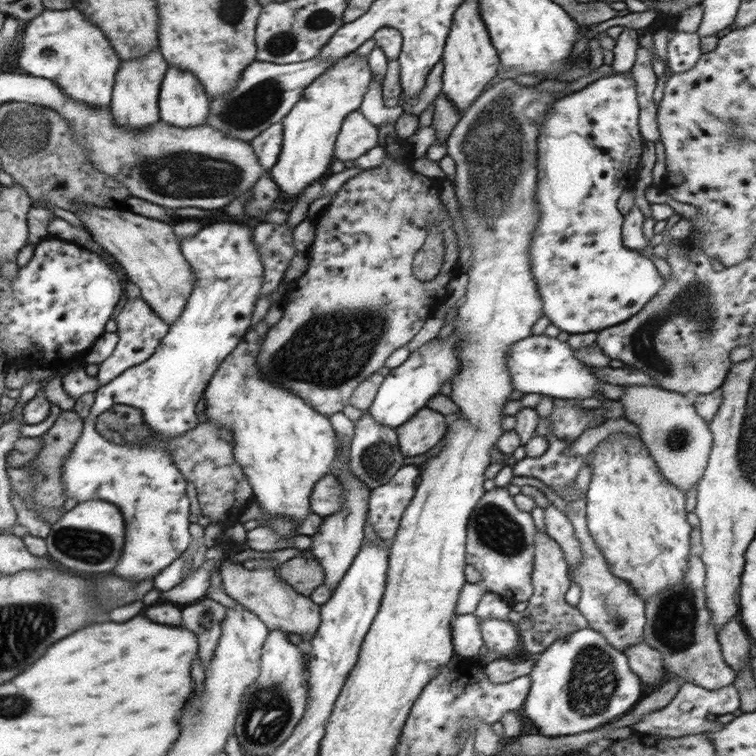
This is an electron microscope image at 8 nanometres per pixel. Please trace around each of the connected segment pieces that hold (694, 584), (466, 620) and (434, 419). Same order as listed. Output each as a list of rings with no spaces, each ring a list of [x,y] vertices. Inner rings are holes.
[[[696,555],[688,556],[688,572],[674,586],[646,600],[643,642],[659,650],[670,676],[685,676],[689,683],[710,691],[726,689],[737,678],[735,671],[723,660],[712,612],[706,606],[706,566]]]
[[[475,613],[456,614],[451,622],[453,650],[456,658],[476,658],[483,646],[479,618]]]
[[[422,407],[408,422],[396,429],[399,450],[405,456],[422,456],[442,441],[449,418]]]

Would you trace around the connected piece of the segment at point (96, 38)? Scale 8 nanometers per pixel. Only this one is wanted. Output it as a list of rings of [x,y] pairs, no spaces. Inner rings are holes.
[[[74,8],[45,9],[27,23],[24,32],[18,70],[26,75],[54,81],[66,96],[88,108],[110,107],[121,59],[110,40],[88,16]]]

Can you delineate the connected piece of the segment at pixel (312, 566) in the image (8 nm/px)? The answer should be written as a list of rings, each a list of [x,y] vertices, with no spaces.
[[[310,549],[278,565],[278,577],[305,597],[309,597],[326,578]]]

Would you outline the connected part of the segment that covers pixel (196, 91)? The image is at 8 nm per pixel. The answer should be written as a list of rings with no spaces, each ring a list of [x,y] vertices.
[[[169,66],[158,96],[160,118],[176,128],[204,125],[210,114],[210,98],[202,82],[188,71]]]

